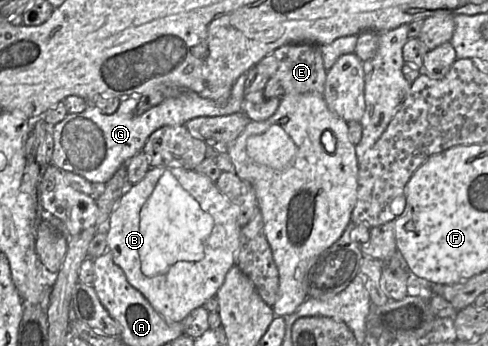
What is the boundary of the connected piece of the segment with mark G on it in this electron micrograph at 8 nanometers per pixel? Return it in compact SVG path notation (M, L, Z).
M246 74L236 81L231 96L223 103L204 98L193 91L185 91L179 97L168 98L140 115L135 114L140 94L119 98L118 109L110 115L89 104L83 112L68 113L61 122L51 127L54 141L51 163L62 171L84 177L92 184L104 184L118 169L126 167L128 161L143 149L149 136L157 129L185 125L198 117L217 117L243 111L245 80Z

